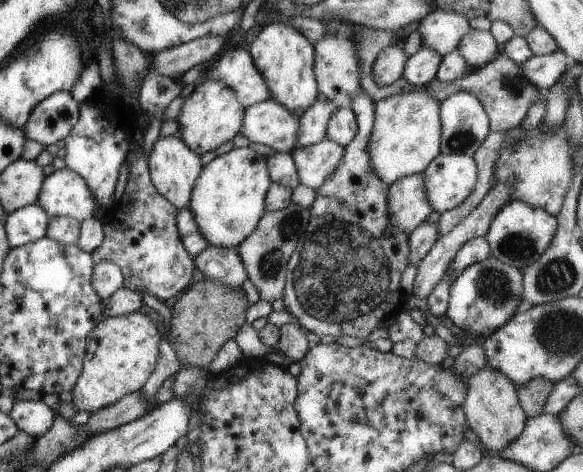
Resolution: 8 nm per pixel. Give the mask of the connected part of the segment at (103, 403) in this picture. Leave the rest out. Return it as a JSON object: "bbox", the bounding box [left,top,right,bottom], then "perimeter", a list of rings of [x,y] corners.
{"bbox":[72,313,162,413],"perimeter":[[[130,313],[120,317],[107,317],[86,337],[89,355],[76,385],[72,387],[72,403],[79,411],[92,413],[122,399],[128,393],[144,387],[158,361],[158,347],[162,336],[154,321],[144,313]]]}

